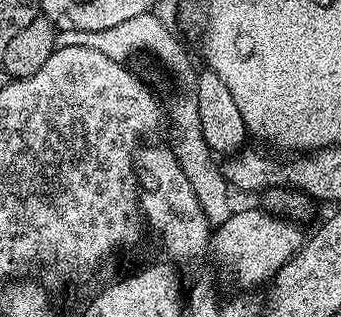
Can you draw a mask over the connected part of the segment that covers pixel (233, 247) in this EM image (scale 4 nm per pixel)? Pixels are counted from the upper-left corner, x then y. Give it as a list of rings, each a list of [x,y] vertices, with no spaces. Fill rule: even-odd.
[[[237,209],[231,217],[227,217],[227,221],[216,224],[212,232],[211,256],[213,255],[214,261],[221,266],[222,273],[237,279],[241,287],[257,287],[260,283],[268,284],[280,267],[291,261],[293,255],[306,243],[307,235],[306,232],[301,232],[301,227],[302,224],[292,218],[270,214],[264,209],[257,209],[257,211]]]

